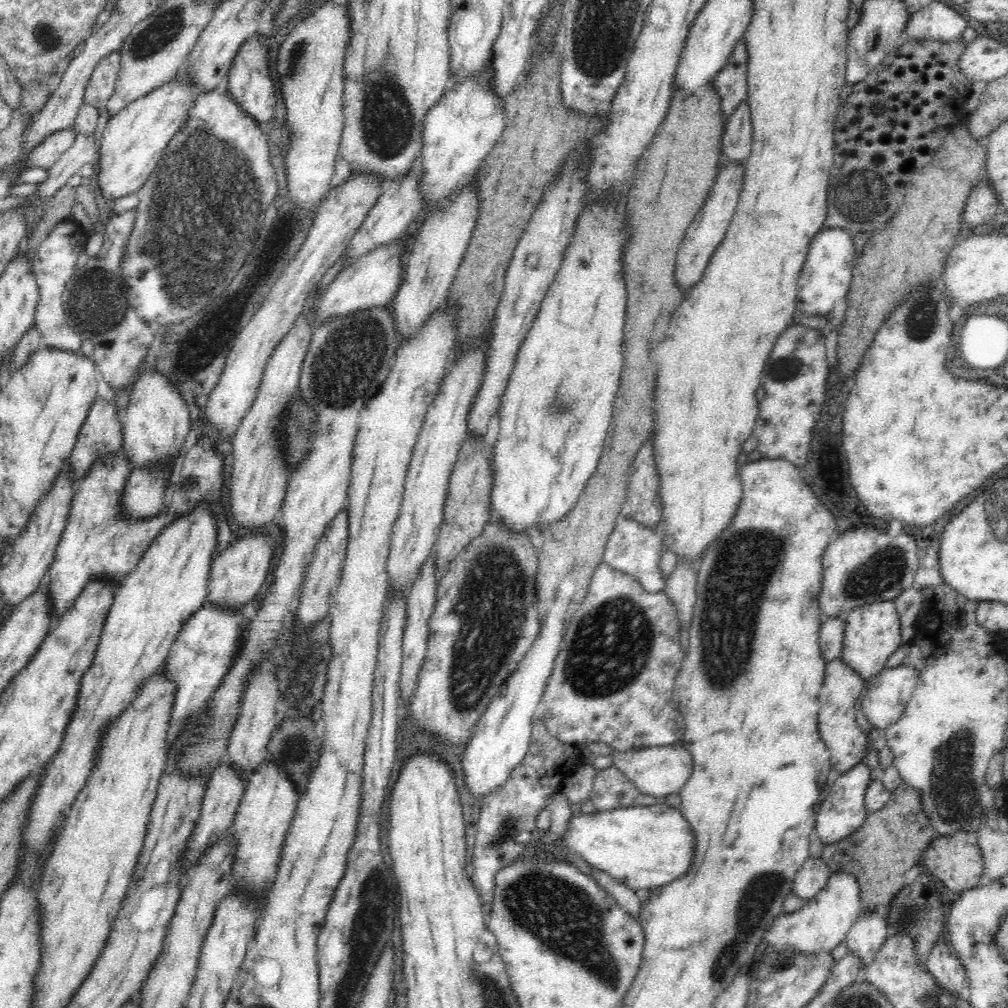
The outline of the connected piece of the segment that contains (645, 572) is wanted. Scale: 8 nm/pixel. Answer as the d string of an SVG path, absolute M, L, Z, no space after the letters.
M620 517L612 528L605 551L603 562L610 568L633 577L648 592L660 592L665 588L665 577L659 567L663 553L663 540L654 528L644 526L634 519Z

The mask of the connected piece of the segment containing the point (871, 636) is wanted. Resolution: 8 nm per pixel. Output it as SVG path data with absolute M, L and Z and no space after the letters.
M893 600L870 602L852 608L842 621L844 621L844 642L840 659L863 679L878 676L890 654L902 644L900 621Z

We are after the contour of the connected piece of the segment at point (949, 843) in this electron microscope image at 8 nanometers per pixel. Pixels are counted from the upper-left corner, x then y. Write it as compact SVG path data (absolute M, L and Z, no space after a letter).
M960 831L951 835L939 835L923 852L922 863L926 872L936 876L956 896L978 887L983 872L983 854L977 841L977 833Z

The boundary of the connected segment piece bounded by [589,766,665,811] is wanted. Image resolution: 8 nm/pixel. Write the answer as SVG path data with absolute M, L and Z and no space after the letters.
M614 767L597 770L592 778L592 794L589 798L596 810L610 810L617 807L640 807L656 804L665 797L654 797L640 792L628 777Z

